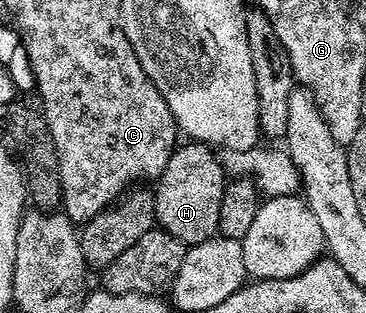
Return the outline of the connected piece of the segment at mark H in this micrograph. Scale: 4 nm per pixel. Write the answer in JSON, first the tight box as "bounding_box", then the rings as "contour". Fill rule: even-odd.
{"bounding_box":[153,140,225,246],"contour":[[[187,140],[176,145],[175,151],[169,156],[169,164],[165,164],[165,172],[154,183],[153,193],[156,204],[156,218],[158,229],[163,230],[169,236],[181,240],[184,246],[196,246],[205,240],[216,237],[219,234],[219,217],[221,216],[221,196],[225,189],[225,171],[223,163],[217,157],[212,147]]]}

